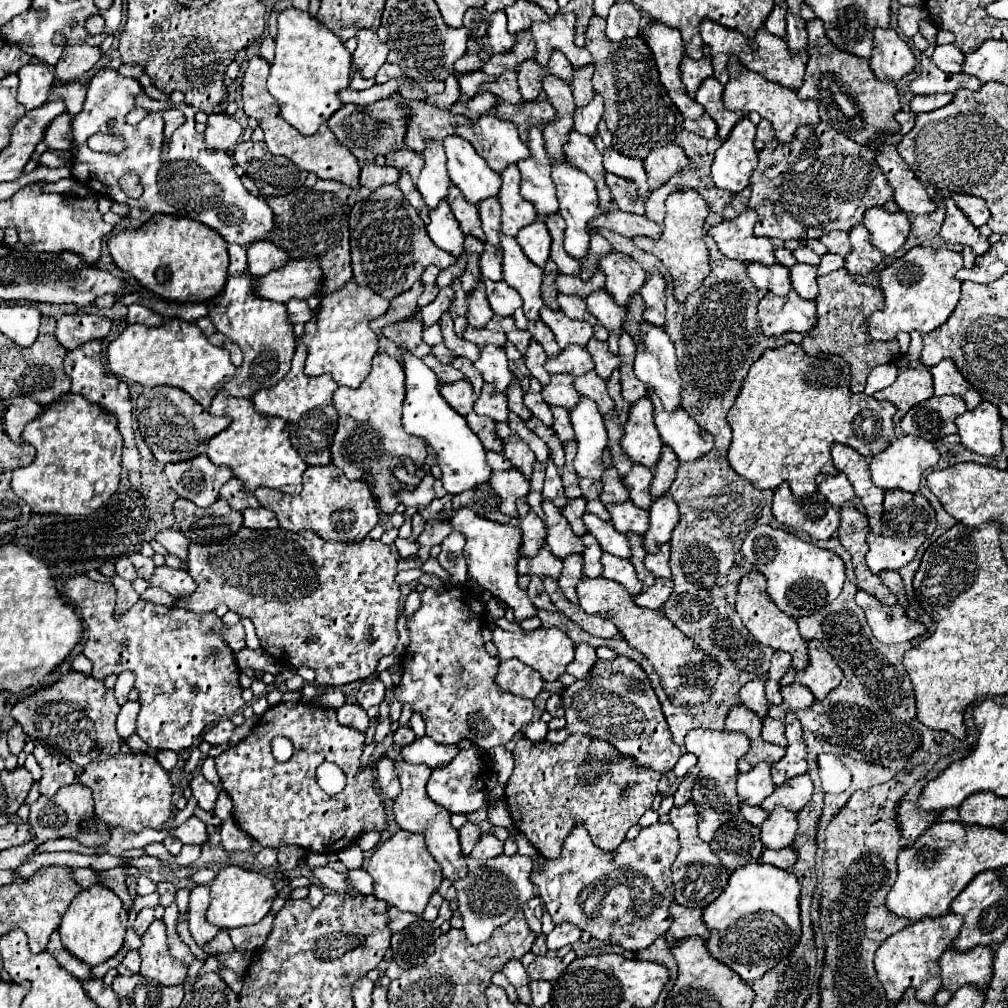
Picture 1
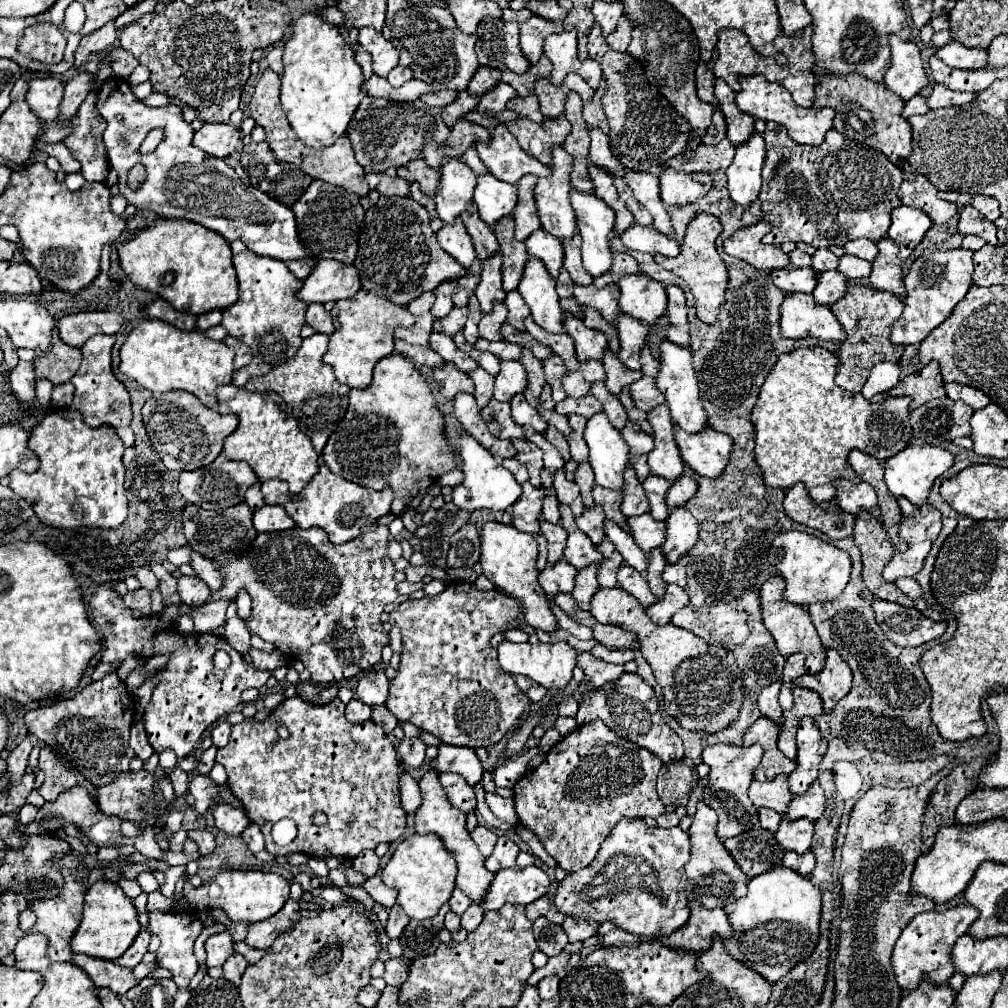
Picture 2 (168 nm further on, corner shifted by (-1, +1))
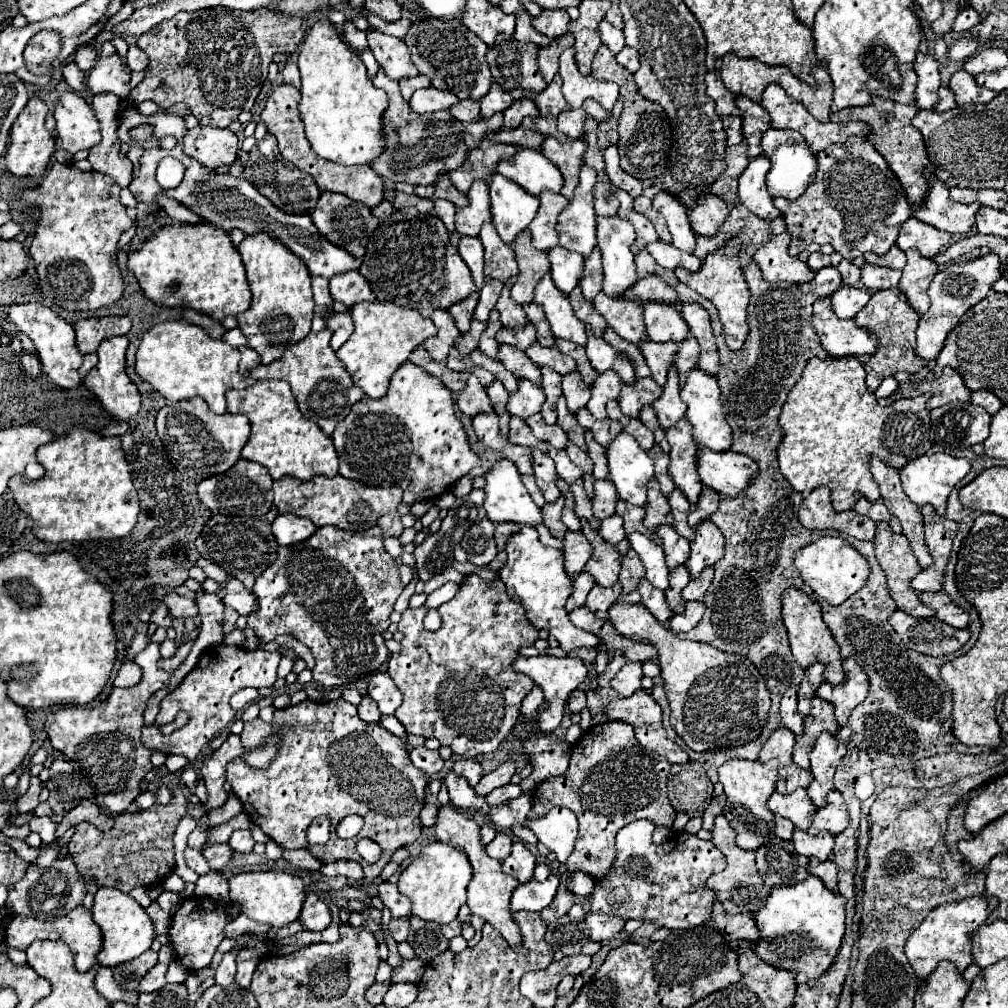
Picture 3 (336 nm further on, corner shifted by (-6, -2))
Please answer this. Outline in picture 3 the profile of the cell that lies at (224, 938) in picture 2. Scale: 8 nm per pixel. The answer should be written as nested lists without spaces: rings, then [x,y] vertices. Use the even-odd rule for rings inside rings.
[[[229,951],[215,971],[215,983],[227,987],[233,983],[233,977],[235,977],[235,955]]]

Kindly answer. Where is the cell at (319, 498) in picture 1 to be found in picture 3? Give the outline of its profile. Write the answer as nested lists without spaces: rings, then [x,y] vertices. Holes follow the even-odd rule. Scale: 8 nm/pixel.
[[[315,475],[309,481],[301,481],[297,477],[283,477],[273,483],[275,507],[279,513],[293,513],[299,517],[309,517],[317,527],[333,525],[343,531],[365,531],[377,523],[379,517],[393,513],[403,499],[401,485],[393,487],[367,487],[359,481],[337,477]]]

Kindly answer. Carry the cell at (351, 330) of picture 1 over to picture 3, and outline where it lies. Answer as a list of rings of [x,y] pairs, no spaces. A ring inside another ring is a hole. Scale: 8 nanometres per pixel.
[[[357,303],[351,307],[351,317],[355,323],[355,333],[337,351],[337,357],[347,367],[353,383],[373,399],[381,399],[387,393],[389,379],[399,369],[399,365],[405,363],[427,337],[437,333],[433,321],[421,317],[421,313],[417,313],[415,309],[397,307],[393,303]]]

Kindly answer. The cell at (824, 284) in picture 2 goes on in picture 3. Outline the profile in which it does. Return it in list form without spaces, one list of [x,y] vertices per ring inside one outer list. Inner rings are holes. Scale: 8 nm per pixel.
[[[843,285],[837,293],[831,295],[831,303],[833,303],[833,309],[835,309],[837,317],[855,319],[855,315],[867,305],[869,297],[871,295],[865,289]]]

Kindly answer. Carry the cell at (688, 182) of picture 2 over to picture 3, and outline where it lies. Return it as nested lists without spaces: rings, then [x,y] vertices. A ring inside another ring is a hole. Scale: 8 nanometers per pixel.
[[[717,195],[705,197],[705,201],[701,201],[701,205],[697,205],[697,209],[687,211],[693,231],[703,237],[717,235],[717,231],[725,223],[727,215],[729,215],[727,203],[723,199],[719,199]]]

